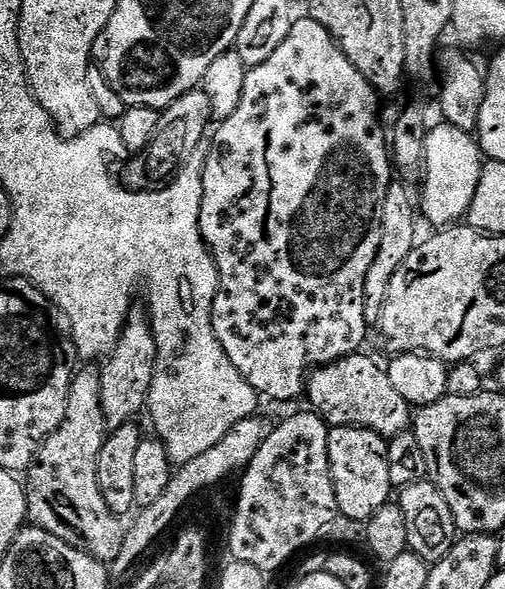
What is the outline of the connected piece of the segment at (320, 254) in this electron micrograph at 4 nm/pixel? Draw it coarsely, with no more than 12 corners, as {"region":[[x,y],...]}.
{"region":[[311,17],[203,169],[213,328],[269,399],[356,355],[395,168]]}

